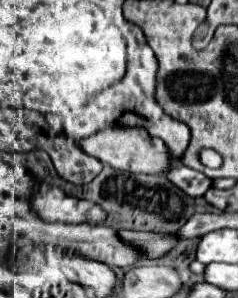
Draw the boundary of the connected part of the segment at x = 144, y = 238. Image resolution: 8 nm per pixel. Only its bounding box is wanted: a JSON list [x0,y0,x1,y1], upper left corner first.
[118,231,176,257]

